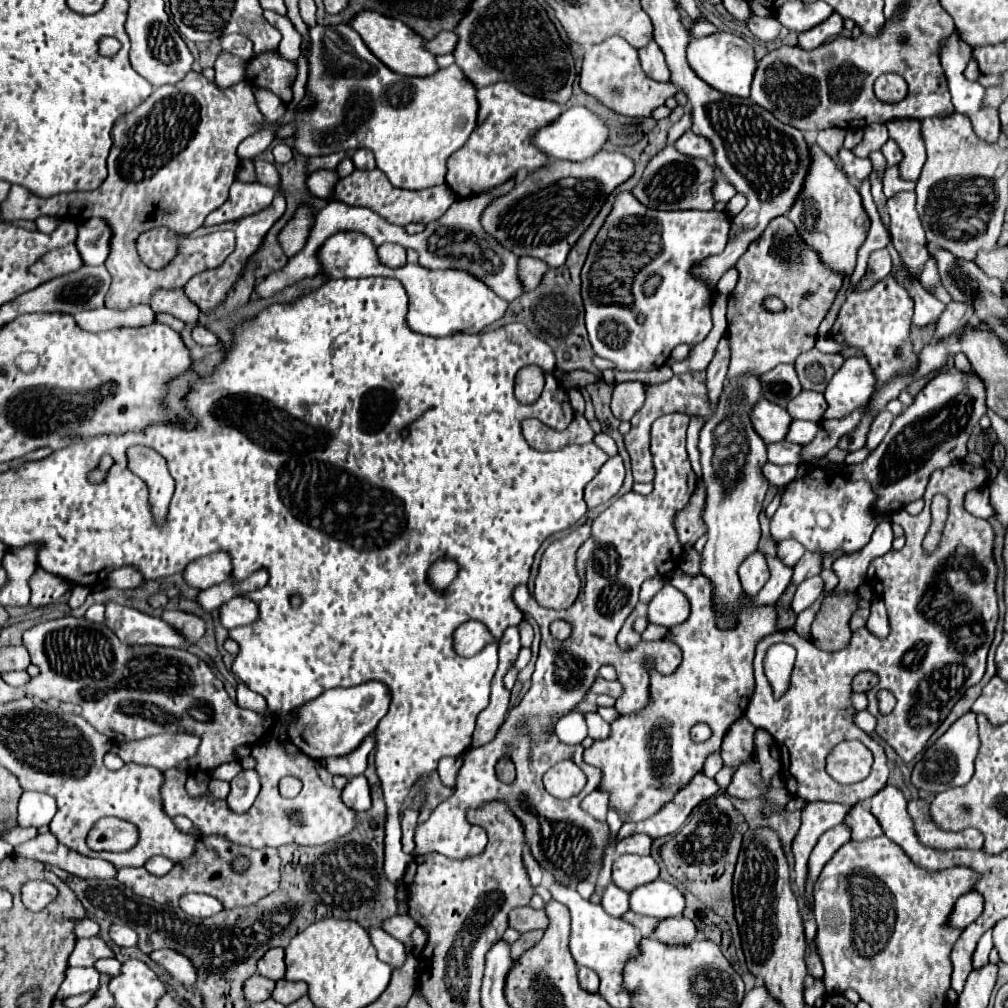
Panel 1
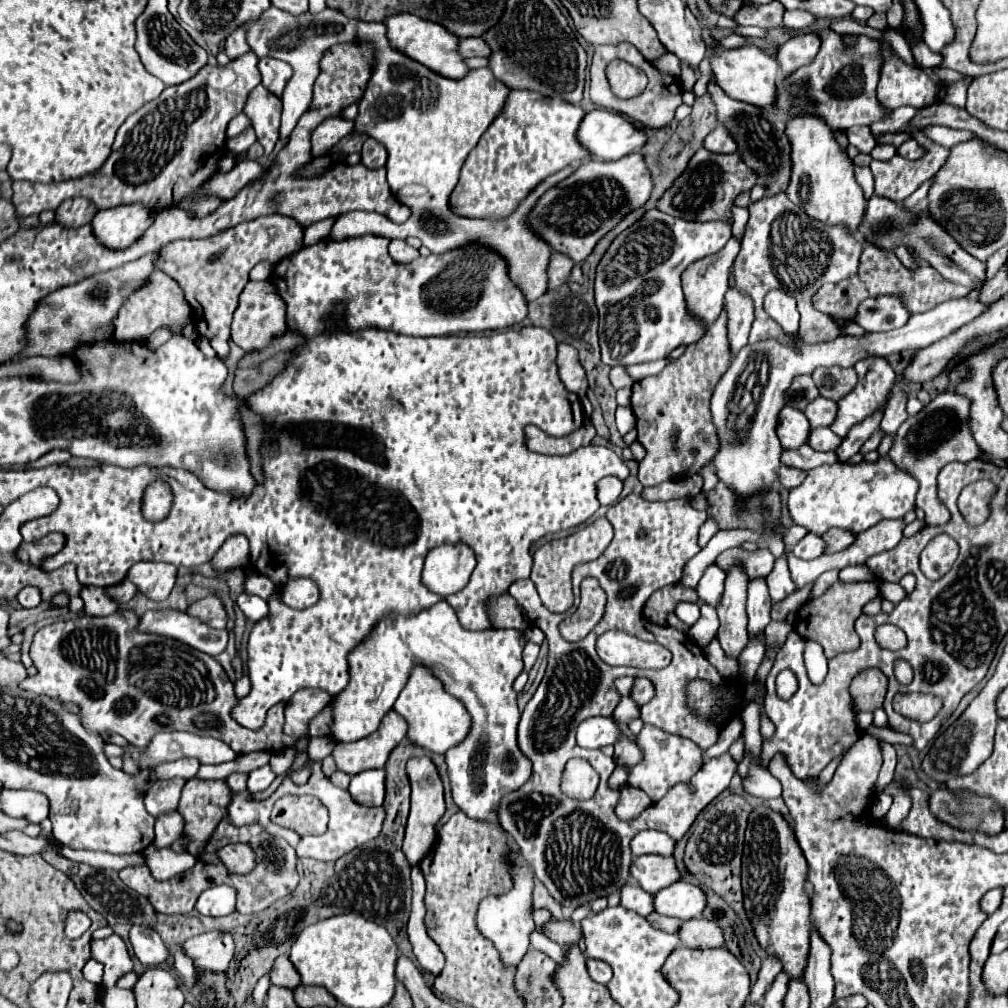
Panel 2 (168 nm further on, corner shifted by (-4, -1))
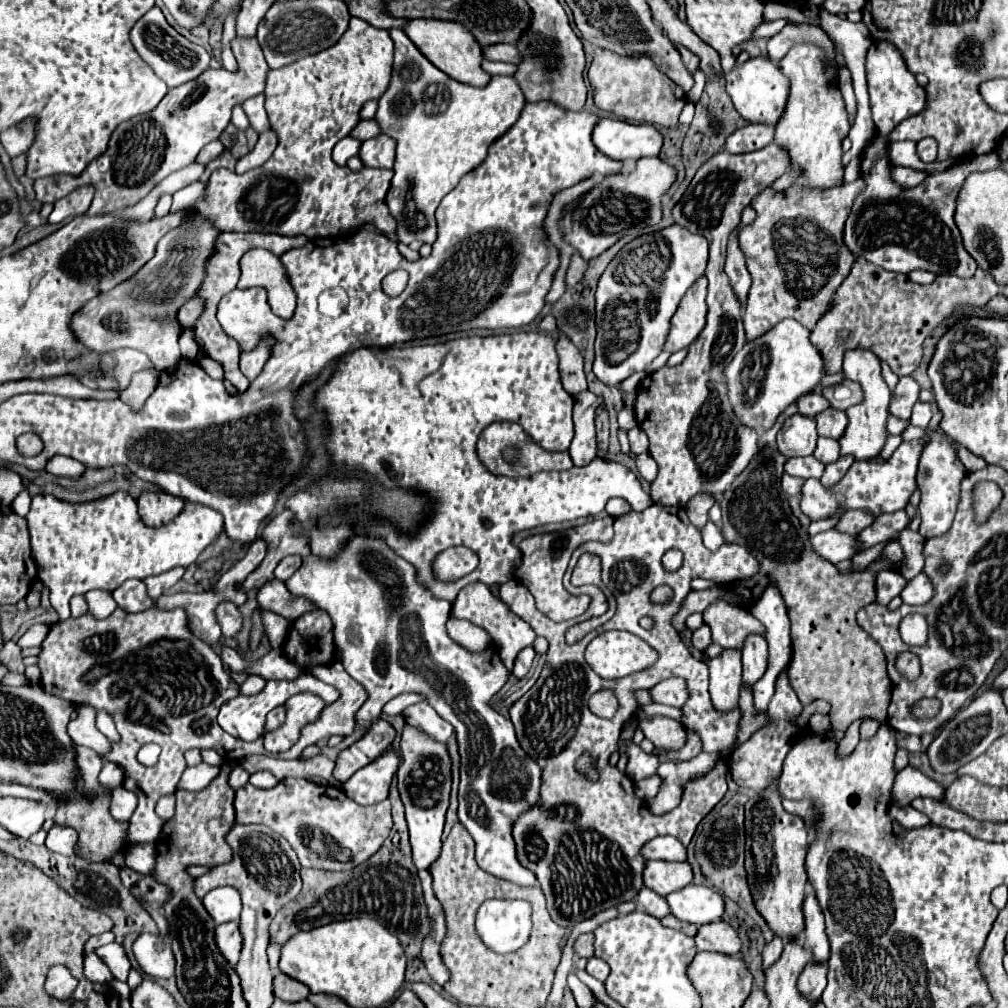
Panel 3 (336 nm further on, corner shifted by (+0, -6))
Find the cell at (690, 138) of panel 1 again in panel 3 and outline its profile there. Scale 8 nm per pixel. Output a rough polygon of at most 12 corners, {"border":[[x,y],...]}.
{"border":[[749,124],[735,130],[723,150],[761,150],[775,138],[775,126]]}

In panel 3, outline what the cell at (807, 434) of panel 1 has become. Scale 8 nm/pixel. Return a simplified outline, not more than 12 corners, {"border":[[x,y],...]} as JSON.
{"border":[[819,438],[815,456],[823,464],[839,460],[839,442]]}

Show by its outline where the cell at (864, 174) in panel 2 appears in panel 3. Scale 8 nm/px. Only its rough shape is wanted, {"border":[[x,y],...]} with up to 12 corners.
{"border":[[863,180],[753,198],[747,340],[813,330],[855,256],[841,228]]}

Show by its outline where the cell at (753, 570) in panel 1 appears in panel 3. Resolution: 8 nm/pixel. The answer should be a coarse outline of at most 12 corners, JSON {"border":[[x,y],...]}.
{"border":[[751,634],[743,648],[741,686],[753,684],[767,670],[767,644]]}

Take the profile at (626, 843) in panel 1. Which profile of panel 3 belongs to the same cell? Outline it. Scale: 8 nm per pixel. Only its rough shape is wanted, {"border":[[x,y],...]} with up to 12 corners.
{"border":[[673,836],[645,844],[647,860],[687,860],[687,848]]}

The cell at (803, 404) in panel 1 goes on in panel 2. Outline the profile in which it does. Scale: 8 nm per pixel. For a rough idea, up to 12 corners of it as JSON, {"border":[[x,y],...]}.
{"border":[[825,397],[805,407],[811,427],[831,425],[837,403]]}

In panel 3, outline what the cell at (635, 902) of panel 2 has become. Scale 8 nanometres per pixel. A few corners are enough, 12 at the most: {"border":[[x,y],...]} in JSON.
{"border":[[643,888],[637,896],[639,908],[651,916],[669,914],[669,904],[657,892]]}

